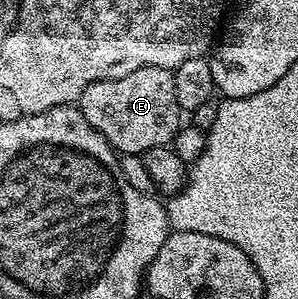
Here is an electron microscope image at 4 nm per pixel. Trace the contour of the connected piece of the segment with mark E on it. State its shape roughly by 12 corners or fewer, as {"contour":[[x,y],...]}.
{"contour":[[145,66],[79,95],[116,153],[170,145],[173,71]]}

